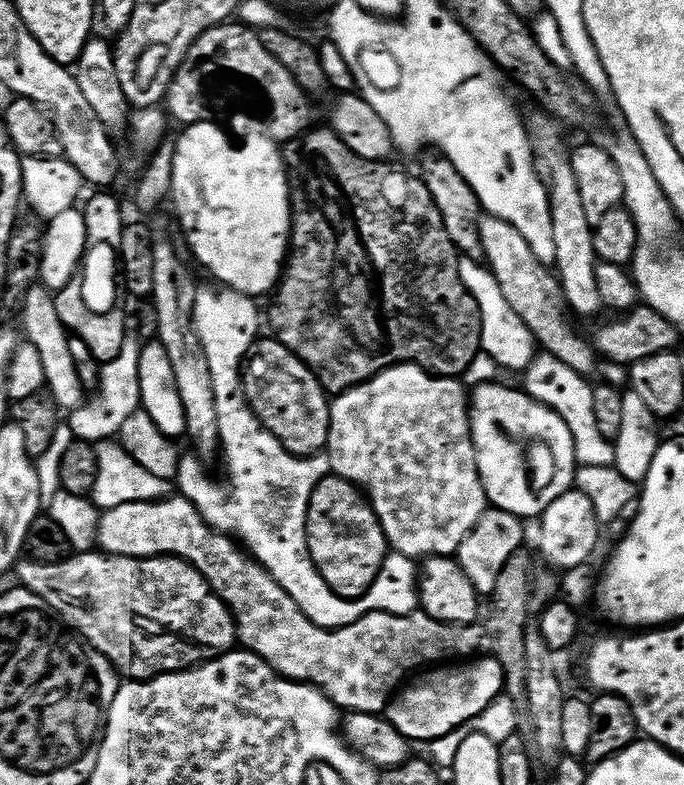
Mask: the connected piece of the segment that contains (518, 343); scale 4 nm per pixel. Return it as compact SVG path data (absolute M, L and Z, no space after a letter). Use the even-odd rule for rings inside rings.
M466 255L460 256L458 274L464 283L464 289L474 298L480 311L480 346L483 355L488 355L494 363L501 364L504 368L525 369L537 351L538 345L530 329L523 324L522 318L503 298L499 282L480 260L472 260Z

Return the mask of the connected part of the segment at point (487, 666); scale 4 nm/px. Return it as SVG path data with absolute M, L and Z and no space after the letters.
M490 654L483 655L477 655L467 662L448 662L443 666L432 666L421 671L419 673L421 676L413 684L406 685L401 690L400 696L393 695L387 701L388 712L386 711L386 718L394 726L394 730L398 730L398 734L402 734L404 739L409 742L415 742L415 740L431 742L450 730L467 725L472 717L482 710L486 710L488 703L501 695L504 687L504 671L493 656Z

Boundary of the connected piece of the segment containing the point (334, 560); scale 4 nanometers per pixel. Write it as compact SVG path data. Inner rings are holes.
M348 508L344 513L334 513L328 520L328 528L321 532L315 526L308 528L308 552L316 562L316 569L332 591L342 597L365 592L375 580L376 570L388 551L384 531L368 510L360 513L356 508Z

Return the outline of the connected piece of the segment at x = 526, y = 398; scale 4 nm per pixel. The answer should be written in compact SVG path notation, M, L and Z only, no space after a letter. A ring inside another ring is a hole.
M480 384L473 392L471 389L468 430L472 433L476 465L487 503L521 518L536 518L543 514L550 502L554 502L554 498L573 487L578 465L566 422L562 422L559 414L547 404L516 388L507 388L504 384Z

